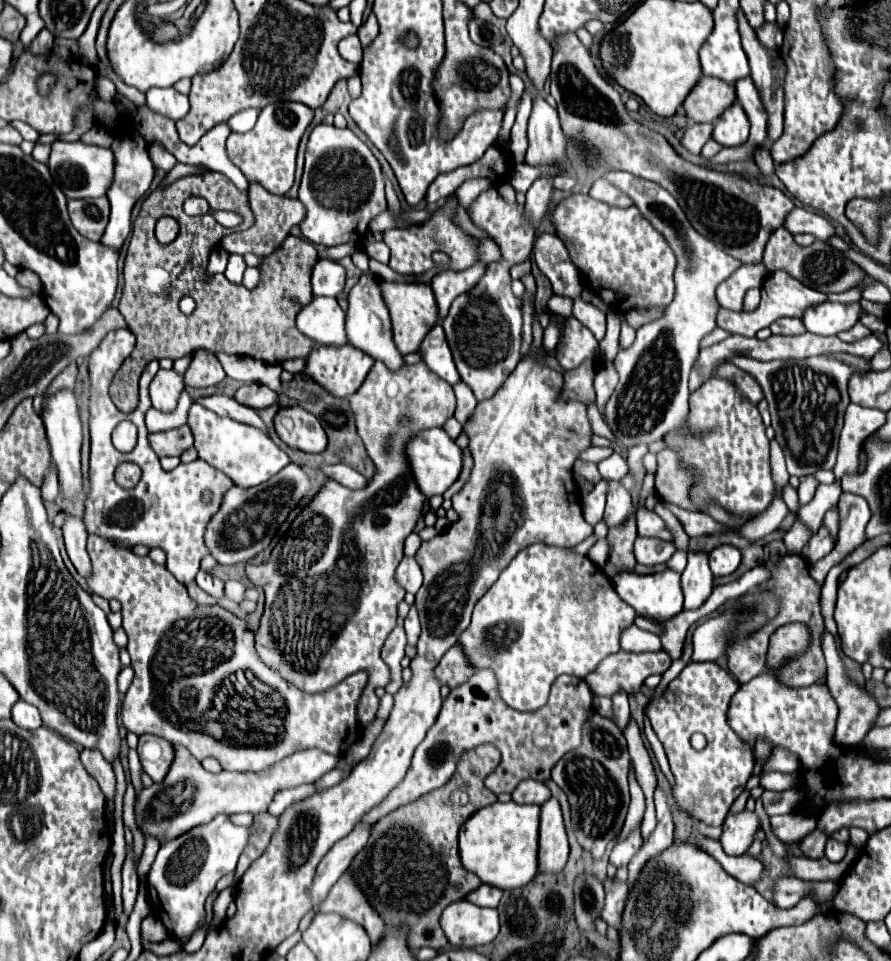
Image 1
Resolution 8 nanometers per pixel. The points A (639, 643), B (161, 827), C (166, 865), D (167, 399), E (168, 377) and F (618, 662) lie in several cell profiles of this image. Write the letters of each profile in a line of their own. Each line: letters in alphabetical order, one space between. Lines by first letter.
A
B
C
D E
F

